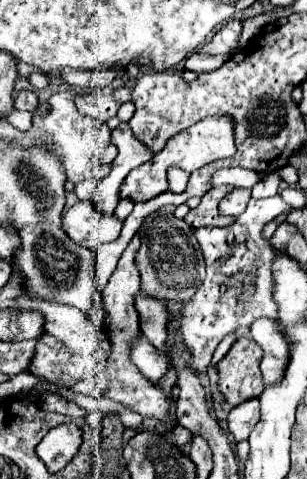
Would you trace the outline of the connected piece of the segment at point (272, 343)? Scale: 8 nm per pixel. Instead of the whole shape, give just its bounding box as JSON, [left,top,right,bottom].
[250,319,288,387]

